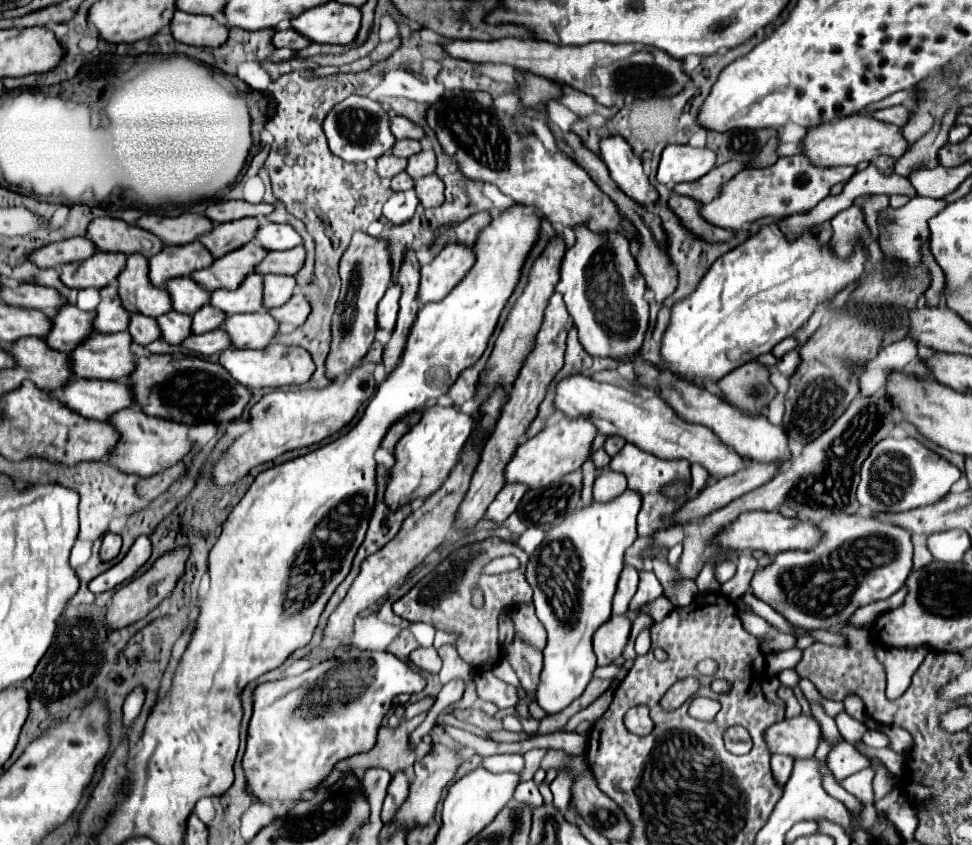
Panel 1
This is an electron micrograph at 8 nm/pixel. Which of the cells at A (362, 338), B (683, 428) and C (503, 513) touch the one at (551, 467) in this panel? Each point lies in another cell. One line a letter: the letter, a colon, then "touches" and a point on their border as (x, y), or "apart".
A: apart
B: touches (586, 417)
C: touches (518, 483)

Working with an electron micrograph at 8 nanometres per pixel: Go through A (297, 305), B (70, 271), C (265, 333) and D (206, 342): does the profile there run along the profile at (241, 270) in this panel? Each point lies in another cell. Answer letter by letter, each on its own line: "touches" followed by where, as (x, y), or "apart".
A: apart
B: apart
C: apart
D: apart

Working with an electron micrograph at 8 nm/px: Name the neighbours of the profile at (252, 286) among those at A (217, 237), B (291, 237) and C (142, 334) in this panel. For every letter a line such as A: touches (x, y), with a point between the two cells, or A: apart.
A: apart
B: apart
C: apart

